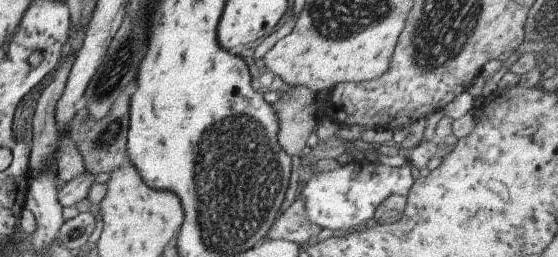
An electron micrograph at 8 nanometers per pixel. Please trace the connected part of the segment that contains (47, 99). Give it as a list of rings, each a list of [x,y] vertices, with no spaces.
[[[65,56],[63,63],[53,74],[53,79],[41,91],[32,117],[32,145],[28,153],[30,175],[34,176],[51,158],[54,147],[57,146],[56,127],[54,124],[54,107],[61,97],[74,56]]]

